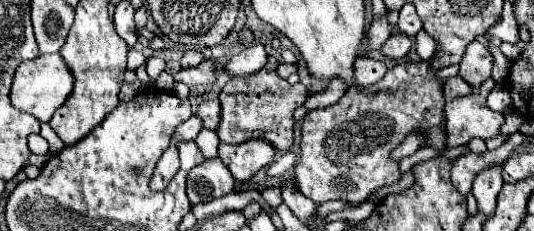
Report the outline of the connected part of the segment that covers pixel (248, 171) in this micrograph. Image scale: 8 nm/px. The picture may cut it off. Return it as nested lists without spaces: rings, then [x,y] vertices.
[[[249,140],[239,146],[225,142],[219,144],[219,158],[227,164],[237,182],[247,182],[249,178],[253,178],[263,166],[271,164],[273,156],[275,148],[271,148],[269,142],[261,140]]]

